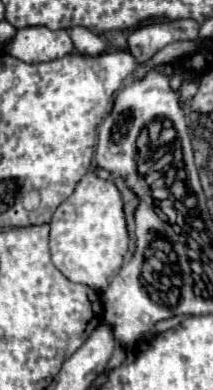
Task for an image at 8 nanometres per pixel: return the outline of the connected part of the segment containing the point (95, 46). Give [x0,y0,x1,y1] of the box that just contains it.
[67,27,103,55]

